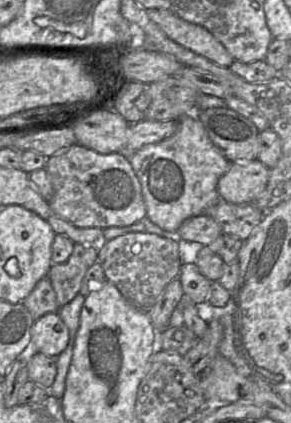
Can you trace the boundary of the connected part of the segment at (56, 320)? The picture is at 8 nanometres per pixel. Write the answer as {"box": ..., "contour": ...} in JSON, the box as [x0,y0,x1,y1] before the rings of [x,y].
{"box":[30,313,69,356],"contour":[[[47,313],[35,320],[31,328],[30,350],[59,356],[68,346],[69,329],[57,313]]]}

